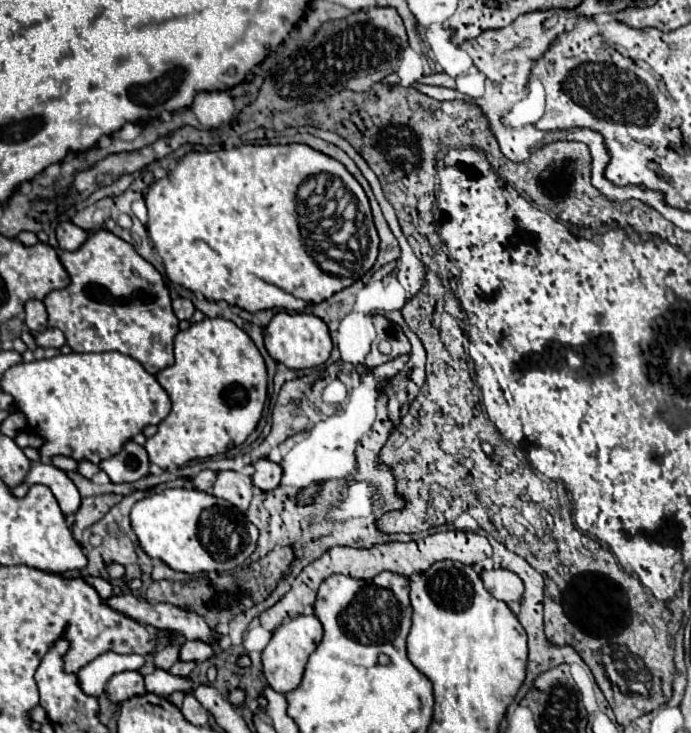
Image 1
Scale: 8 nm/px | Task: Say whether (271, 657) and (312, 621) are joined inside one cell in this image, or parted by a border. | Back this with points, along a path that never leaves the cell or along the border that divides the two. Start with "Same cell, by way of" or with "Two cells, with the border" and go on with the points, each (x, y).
Same cell, by way of (272, 658), (286, 655), (301, 631)

